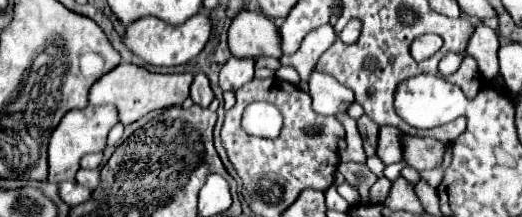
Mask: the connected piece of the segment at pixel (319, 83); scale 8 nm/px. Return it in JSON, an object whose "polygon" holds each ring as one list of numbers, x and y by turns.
{"polygon":[[311,73,309,79,309,95,313,99,313,111,317,115,337,117,339,113,347,113,349,105,355,101,355,95,349,87,335,83,335,79,323,73]]}

